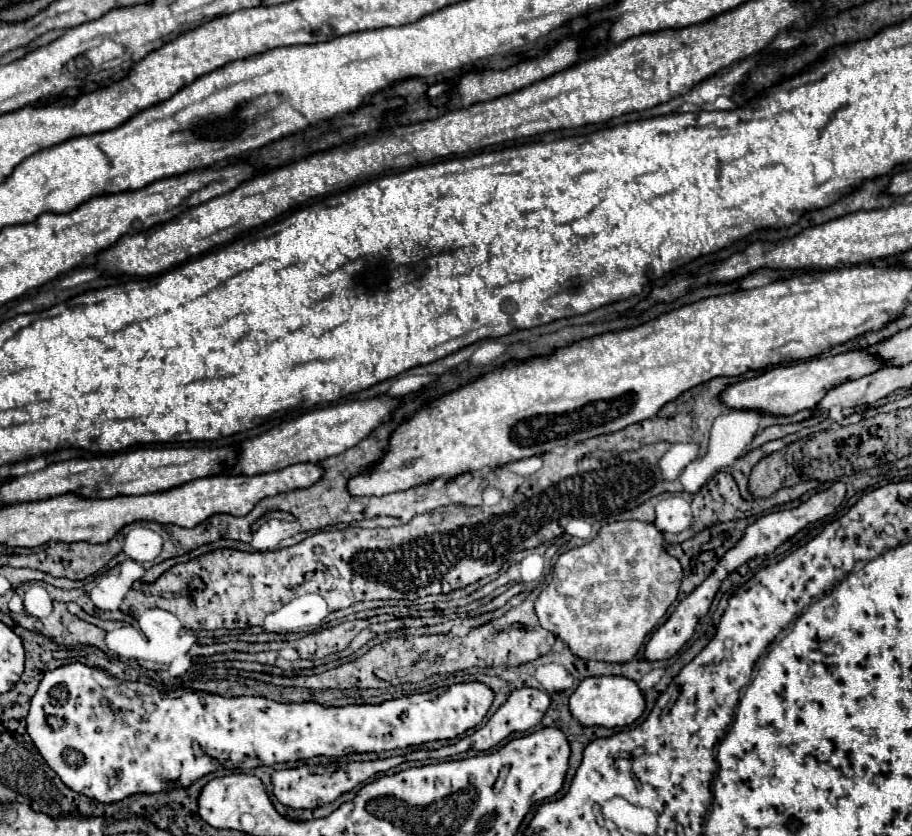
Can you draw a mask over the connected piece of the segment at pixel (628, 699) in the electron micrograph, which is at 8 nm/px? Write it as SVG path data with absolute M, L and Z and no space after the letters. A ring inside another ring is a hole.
M587 677L579 683L569 699L571 715L579 721L589 725L603 725L603 727L625 727L635 723L645 711L645 697L639 685L627 677Z

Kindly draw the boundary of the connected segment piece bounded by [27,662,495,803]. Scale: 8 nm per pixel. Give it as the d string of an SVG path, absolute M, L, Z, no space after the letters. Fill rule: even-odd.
M79 662L57 667L55 671L45 673L31 699L27 715L27 733L49 767L69 789L99 803L123 801L135 793L163 793L165 783L187 789L203 775L221 767L251 769L283 761L311 759L315 755L339 757L347 753L379 753L437 739L453 739L463 735L467 729L477 727L495 699L493 689L481 681L439 687L427 693L383 701L379 705L345 707L323 707L319 703L277 703L265 697L221 697L215 693L199 695L191 689L163 693L145 683L141 683L139 693L135 691L135 695L129 697L119 687L110 687L114 684L113 677L96 667L91 669Z

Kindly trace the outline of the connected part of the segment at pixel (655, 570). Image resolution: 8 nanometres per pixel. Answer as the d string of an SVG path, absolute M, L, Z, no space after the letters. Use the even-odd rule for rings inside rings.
M615 521L603 525L591 543L573 547L559 555L553 567L553 581L539 593L535 611L541 627L567 643L577 657L625 663L637 655L645 637L653 631L669 605L677 599L681 579L681 563L667 553L663 533L653 523Z

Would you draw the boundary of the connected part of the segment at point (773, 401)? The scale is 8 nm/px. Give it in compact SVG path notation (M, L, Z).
M853 349L839 355L815 357L791 365L777 365L753 379L727 387L721 393L721 401L731 409L757 409L771 415L793 415L801 409L813 409L833 387L851 379L859 379L863 375L871 375L883 367L885 363L877 353L869 353L867 349Z

